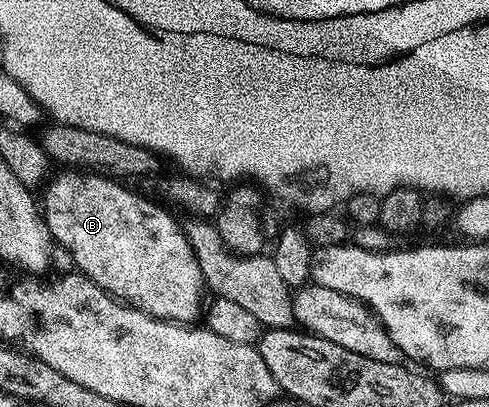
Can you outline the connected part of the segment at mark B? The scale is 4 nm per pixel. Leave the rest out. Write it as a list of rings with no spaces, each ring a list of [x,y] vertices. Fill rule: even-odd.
[[[61,170],[44,185],[43,211],[54,241],[69,251],[76,271],[91,278],[105,292],[133,308],[154,316],[156,320],[172,320],[174,324],[192,325],[203,316],[201,299],[207,296],[205,279],[191,250],[182,225],[153,200],[132,192],[124,183],[96,176],[88,170]]]

